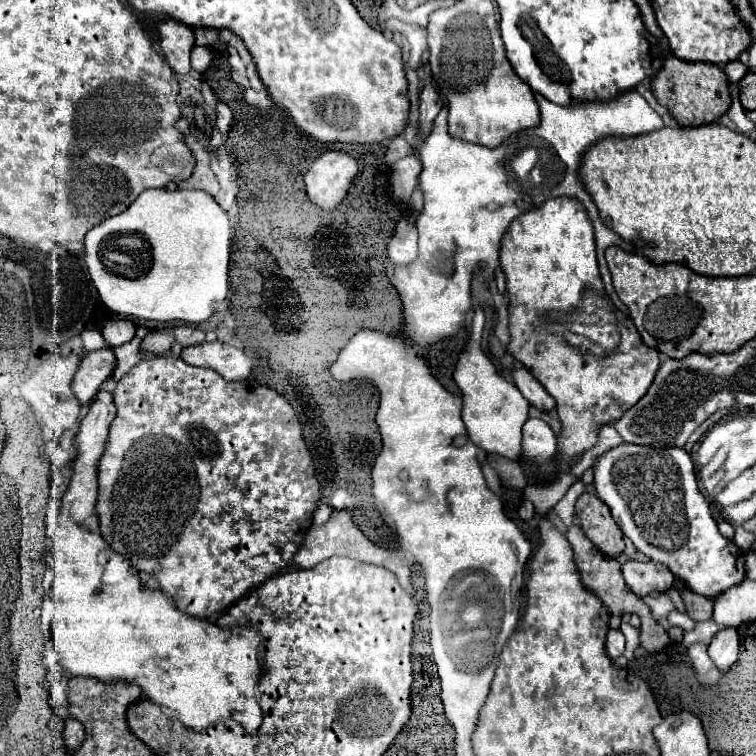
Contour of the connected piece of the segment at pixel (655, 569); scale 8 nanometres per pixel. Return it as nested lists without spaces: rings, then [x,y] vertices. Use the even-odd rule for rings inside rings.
[[[628,561],[622,565],[622,575],[626,579],[626,585],[638,597],[644,597],[652,591],[666,591],[674,583],[672,573],[666,571],[664,565],[658,565],[652,561],[648,561],[648,563]]]

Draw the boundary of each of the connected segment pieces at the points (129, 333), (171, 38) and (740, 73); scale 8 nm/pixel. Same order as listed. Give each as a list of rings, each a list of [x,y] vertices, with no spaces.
[[[112,319],[102,329],[102,337],[104,337],[106,345],[112,349],[128,343],[134,337],[134,333],[136,333],[136,327],[128,319]]]
[[[168,18],[158,25],[160,47],[168,65],[178,75],[190,71],[190,51],[194,47],[194,33],[188,25]]]
[[[730,61],[730,63],[726,63],[724,65],[724,71],[726,71],[726,75],[728,75],[728,79],[730,79],[730,83],[738,83],[744,75],[746,75],[746,65],[744,63],[740,63],[740,61]]]

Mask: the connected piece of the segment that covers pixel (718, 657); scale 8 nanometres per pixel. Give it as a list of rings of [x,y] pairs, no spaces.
[[[728,627],[728,629],[722,629],[714,635],[714,639],[708,647],[708,655],[714,661],[714,665],[724,673],[736,663],[738,647],[740,647],[740,643],[738,643],[736,629]]]

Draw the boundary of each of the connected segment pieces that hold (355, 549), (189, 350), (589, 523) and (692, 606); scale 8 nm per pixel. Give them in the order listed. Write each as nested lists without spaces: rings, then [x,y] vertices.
[[[346,509],[334,511],[334,513],[330,515],[328,523],[320,525],[320,527],[314,525],[314,527],[308,531],[308,535],[306,535],[306,539],[304,539],[302,547],[300,547],[300,551],[298,551],[296,557],[294,557],[294,563],[300,565],[302,569],[312,569],[312,567],[316,567],[316,563],[320,563],[320,561],[324,561],[324,559],[328,559],[328,557],[334,557],[334,555],[350,557],[350,559],[356,559],[356,561],[362,561],[362,563],[382,565],[382,567],[386,567],[388,571],[392,571],[392,573],[398,575],[398,581],[400,581],[400,585],[402,585],[404,589],[410,589],[410,587],[412,587],[412,583],[410,583],[410,565],[408,565],[404,553],[402,553],[402,551],[388,551],[388,549],[382,549],[382,547],[374,545],[374,543],[354,525],[354,521],[352,521],[352,517],[350,517],[350,513],[348,513]]]
[[[200,343],[184,347],[180,353],[180,359],[188,365],[214,369],[228,381],[242,381],[248,379],[254,363],[252,359],[238,347],[232,347],[228,343]]]
[[[584,493],[576,501],[576,515],[582,521],[582,529],[588,539],[608,557],[616,557],[624,551],[624,535],[616,527],[610,509],[592,493]]]
[[[682,591],[682,599],[686,603],[686,611],[692,619],[696,621],[704,621],[704,619],[710,619],[712,617],[712,605],[714,601],[708,599],[708,597],[700,597],[692,591]]]

